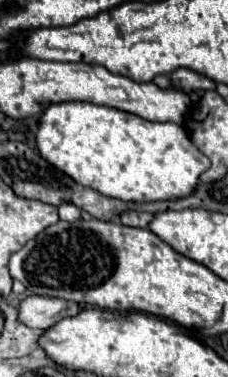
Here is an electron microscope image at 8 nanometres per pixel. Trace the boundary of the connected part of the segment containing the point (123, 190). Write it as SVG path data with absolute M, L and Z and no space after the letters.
M89 102L51 104L37 122L37 148L39 154L47 158L47 162L71 176L81 186L93 188L103 196L119 198L123 202L157 202L185 198L195 192L199 176L211 166L209 158L193 146L183 126L173 122L149 122L135 114Z

